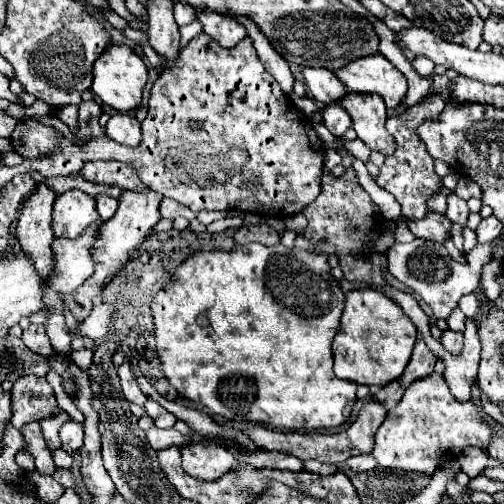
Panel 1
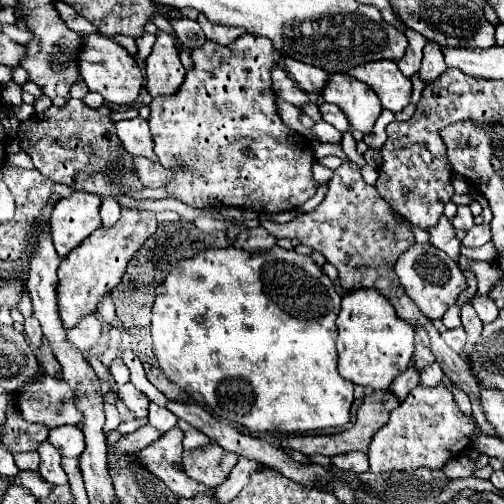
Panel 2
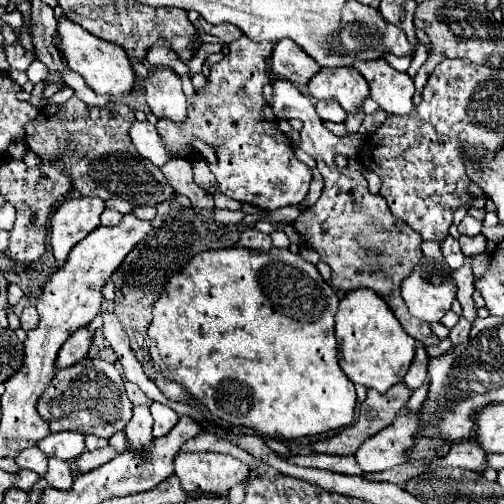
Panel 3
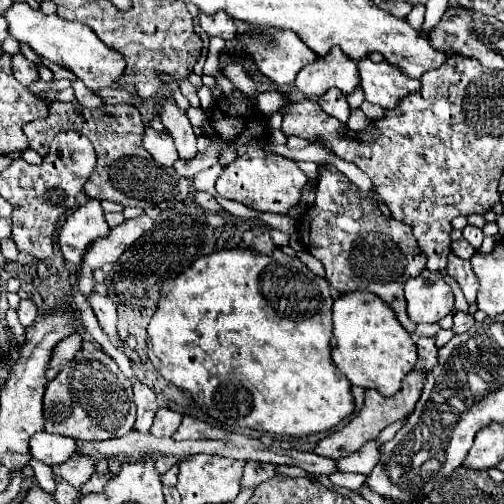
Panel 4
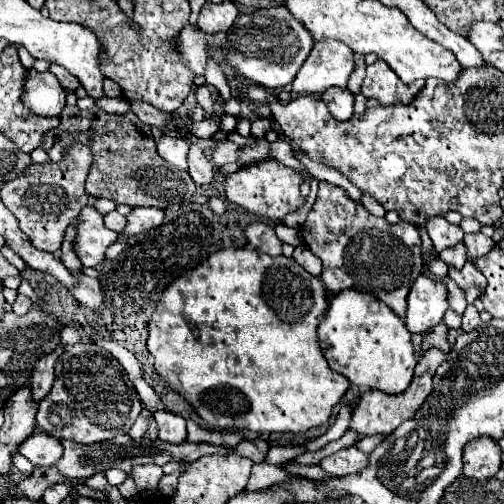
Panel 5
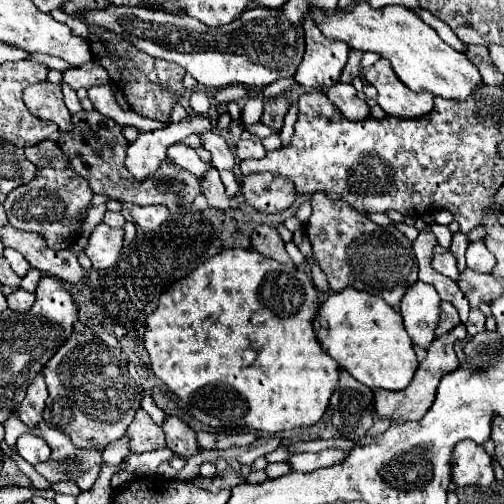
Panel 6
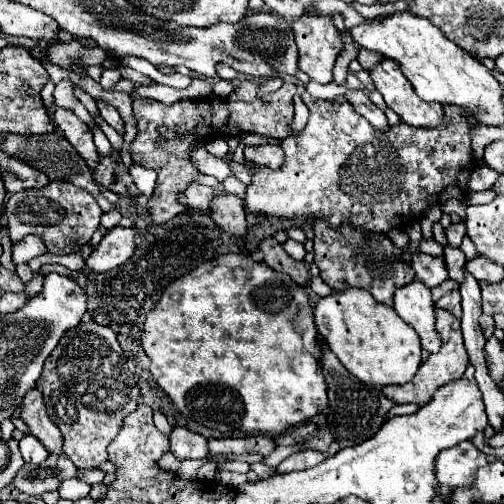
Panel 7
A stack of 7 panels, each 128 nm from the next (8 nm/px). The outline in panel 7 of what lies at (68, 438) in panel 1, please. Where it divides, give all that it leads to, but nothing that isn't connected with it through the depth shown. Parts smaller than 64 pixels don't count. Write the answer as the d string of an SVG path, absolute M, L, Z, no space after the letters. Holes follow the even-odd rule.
M26 434L22 440L20 440L20 452L22 452L22 458L24 462L32 462L32 464L40 464L46 460L48 452L44 452L44 446L40 444L40 440L36 440L34 436Z

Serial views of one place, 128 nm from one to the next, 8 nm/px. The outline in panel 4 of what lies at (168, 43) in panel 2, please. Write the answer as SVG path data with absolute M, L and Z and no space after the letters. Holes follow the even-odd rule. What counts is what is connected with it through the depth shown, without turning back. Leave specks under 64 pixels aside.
M164 98L160 110L162 110L160 120L166 126L166 130L170 132L170 136L174 138L180 158L192 160L198 154L198 150L196 150L196 134L192 130L188 116L176 108L176 102L172 98Z

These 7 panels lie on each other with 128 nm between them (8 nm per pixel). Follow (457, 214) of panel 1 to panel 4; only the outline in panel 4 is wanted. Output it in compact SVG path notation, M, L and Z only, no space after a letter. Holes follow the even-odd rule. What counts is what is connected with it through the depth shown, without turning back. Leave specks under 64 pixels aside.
M468 224L468 226L462 230L462 234L464 234L464 238L474 246L474 250L480 250L482 240L484 240L484 234L482 234L480 228L474 228L474 226Z

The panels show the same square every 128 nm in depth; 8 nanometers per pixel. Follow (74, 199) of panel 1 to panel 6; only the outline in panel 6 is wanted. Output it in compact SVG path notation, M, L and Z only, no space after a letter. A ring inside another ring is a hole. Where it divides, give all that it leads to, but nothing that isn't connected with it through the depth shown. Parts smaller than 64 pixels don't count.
M98 224L94 232L90 234L86 256L90 258L92 266L98 268L110 268L118 262L120 252L124 246L124 230L122 228L110 228L106 224Z

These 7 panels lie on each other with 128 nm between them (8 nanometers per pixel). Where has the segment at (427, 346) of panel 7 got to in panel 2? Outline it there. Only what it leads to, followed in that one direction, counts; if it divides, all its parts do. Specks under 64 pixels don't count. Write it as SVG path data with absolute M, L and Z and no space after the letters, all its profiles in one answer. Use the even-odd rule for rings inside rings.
M414 244L408 252L404 252L404 256L400 256L400 262L396 262L396 274L406 294L420 308L420 312L430 320L442 318L444 312L456 302L460 290L464 290L462 270L454 264L452 258L448 258L444 252L440 252L432 244L424 244L424 246Z

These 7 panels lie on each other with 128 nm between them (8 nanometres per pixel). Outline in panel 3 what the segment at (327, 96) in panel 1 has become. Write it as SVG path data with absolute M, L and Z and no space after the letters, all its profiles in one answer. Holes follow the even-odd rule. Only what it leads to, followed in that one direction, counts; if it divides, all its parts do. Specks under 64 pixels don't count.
M278 40L270 56L270 70L280 78L296 86L306 86L306 82L318 72L316 60L312 60L302 48L292 40Z

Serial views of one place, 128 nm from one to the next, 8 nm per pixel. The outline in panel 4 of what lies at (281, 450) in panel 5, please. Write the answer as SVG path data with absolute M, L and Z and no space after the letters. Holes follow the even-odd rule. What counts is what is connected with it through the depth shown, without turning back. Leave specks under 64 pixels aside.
M412 370L406 378L404 378L404 388L392 396L392 398L384 398L380 396L376 390L366 390L364 394L364 406L354 414L354 418L340 430L332 432L330 436L322 438L316 448L312 452L316 452L318 456L326 456L326 458L340 458L340 456L350 456L352 452L356 452L358 448L362 448L362 444L366 444L368 440L374 440L378 438L378 434L394 424L394 422L400 422L404 418L408 418L416 406L416 402L420 400L420 394L422 394L422 388L424 388L424 380L426 380L426 374L428 370Z

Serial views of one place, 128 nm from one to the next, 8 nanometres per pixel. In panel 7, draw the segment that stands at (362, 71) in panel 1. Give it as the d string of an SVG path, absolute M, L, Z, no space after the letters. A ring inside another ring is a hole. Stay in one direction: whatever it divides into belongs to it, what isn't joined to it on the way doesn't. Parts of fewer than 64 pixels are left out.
M384 58L370 70L370 76L376 84L376 90L384 96L388 108L392 108L402 118L402 122L422 128L440 126L444 118L442 104L420 100L412 84L408 84L404 74L400 72L400 64Z

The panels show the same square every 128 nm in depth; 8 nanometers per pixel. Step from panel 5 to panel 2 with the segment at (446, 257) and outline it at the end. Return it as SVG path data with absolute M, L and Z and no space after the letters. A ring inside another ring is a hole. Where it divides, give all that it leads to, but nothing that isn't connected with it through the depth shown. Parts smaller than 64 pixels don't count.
M482 224L482 226L474 226L474 228L466 234L466 238L462 240L462 246L480 248L480 246L484 246L488 240L490 240L490 226L488 226L488 224Z

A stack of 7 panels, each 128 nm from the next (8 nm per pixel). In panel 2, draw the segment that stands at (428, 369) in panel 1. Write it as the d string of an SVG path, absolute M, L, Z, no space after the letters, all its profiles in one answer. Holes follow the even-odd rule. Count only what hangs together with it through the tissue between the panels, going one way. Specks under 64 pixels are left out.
M418 342L416 344L416 350L414 350L414 366L422 372L428 364L432 364L434 362L434 356L432 356L432 352L422 344L422 342Z

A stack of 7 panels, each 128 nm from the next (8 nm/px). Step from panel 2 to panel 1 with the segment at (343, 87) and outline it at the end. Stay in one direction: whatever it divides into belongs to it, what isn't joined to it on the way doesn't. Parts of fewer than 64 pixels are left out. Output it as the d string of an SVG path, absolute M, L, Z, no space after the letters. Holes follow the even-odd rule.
M348 92L338 104L350 114L352 128L370 150L378 150L384 156L394 152L394 140L384 128L386 106L380 96Z

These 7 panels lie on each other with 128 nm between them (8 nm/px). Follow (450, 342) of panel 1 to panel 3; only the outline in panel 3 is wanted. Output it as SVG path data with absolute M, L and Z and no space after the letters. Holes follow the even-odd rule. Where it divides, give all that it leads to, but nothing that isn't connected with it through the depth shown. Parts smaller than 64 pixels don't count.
M460 316L460 322L450 330L450 336L448 338L452 340L452 344L460 344L460 342L464 342L468 338L470 328L472 328L472 322L466 320L464 316Z

